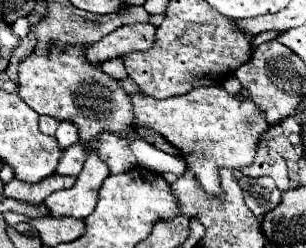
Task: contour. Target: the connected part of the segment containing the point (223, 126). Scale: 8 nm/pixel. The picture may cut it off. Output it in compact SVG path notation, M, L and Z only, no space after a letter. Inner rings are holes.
M222 86L196 88L194 92L172 96L166 100L146 98L142 94L132 96L134 106L134 128L148 126L168 138L170 144L180 148L186 166L196 174L200 186L208 194L222 196L220 188L220 168L232 168L238 172L240 168L252 164L256 154L256 144L260 136L268 130L264 124L264 116L252 100L240 100L240 96L230 96Z

